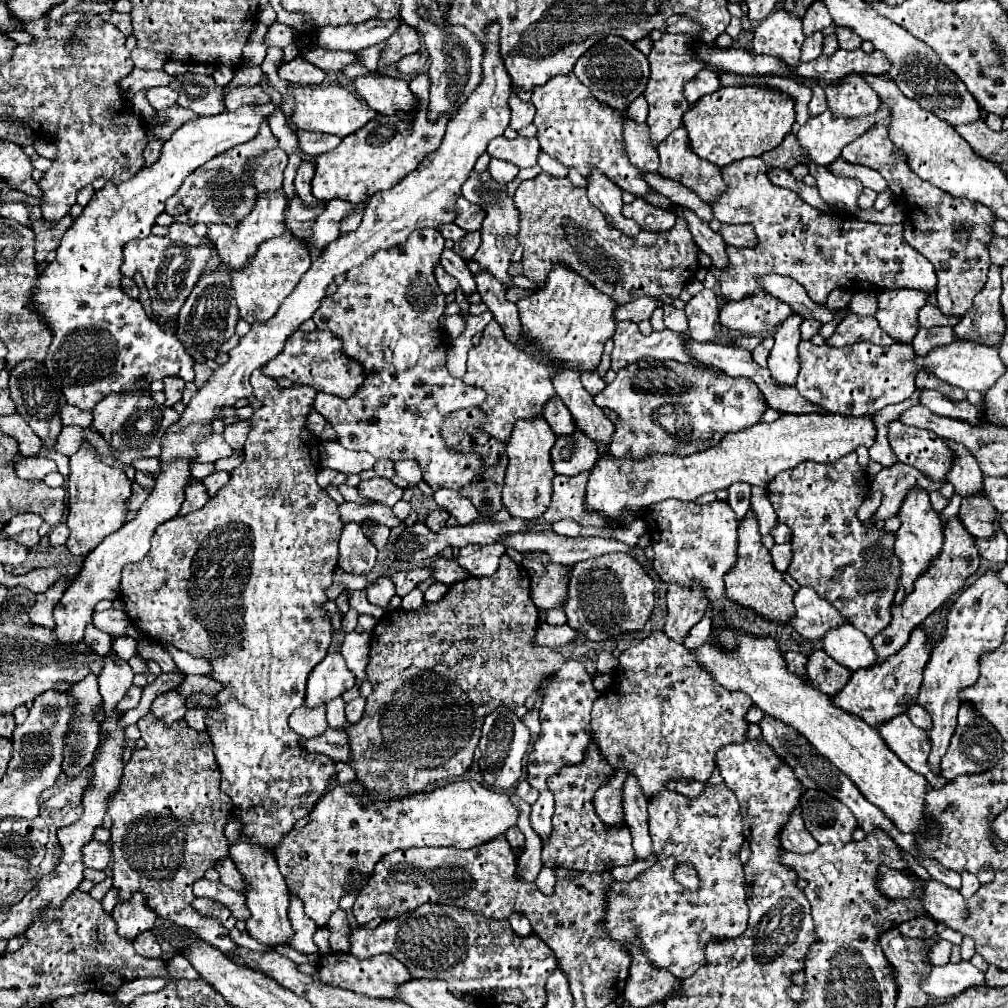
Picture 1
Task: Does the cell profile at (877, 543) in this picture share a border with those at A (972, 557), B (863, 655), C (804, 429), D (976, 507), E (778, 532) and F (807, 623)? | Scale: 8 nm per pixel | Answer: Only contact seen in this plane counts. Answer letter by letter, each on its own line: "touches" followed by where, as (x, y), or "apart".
A: touches (888, 624)
B: touches (859, 630)
C: touches (807, 461)
D: apart
E: touches (789, 530)
F: touches (826, 600)

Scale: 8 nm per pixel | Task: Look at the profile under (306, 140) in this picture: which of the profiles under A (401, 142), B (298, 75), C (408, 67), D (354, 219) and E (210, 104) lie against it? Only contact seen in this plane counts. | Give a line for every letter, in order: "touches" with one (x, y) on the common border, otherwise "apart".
A: touches (330, 150)
B: apart
C: apart
D: apart
E: apart

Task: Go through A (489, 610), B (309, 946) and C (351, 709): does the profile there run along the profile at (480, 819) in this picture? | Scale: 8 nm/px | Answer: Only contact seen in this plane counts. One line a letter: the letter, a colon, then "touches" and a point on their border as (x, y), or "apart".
A: touches (395, 798)
B: touches (304, 910)
C: apart

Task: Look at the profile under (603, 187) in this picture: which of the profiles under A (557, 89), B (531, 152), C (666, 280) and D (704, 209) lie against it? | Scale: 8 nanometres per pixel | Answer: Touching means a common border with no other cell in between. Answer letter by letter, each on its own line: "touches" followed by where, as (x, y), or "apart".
A: touches (607, 178)
B: apart
C: touches (606, 218)
D: apart

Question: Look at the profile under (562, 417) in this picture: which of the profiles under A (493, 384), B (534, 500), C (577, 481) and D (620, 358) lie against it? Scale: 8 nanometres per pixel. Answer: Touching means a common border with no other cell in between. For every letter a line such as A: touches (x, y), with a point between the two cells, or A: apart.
A: touches (545, 403)
B: touches (548, 424)
C: apart
D: apart

